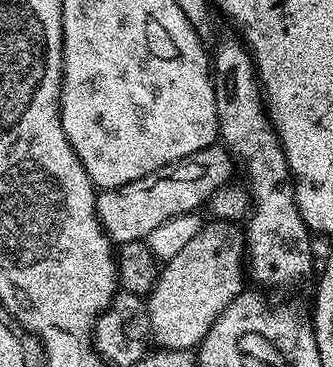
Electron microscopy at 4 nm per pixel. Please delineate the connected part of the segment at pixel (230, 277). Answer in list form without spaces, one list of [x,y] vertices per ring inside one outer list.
[[[210,220],[203,225],[192,241],[176,256],[165,259],[159,269],[158,279],[152,292],[145,299],[146,311],[150,317],[150,336],[161,349],[193,351],[208,336],[208,328],[228,306],[245,289],[246,283],[245,235],[231,222]]]

